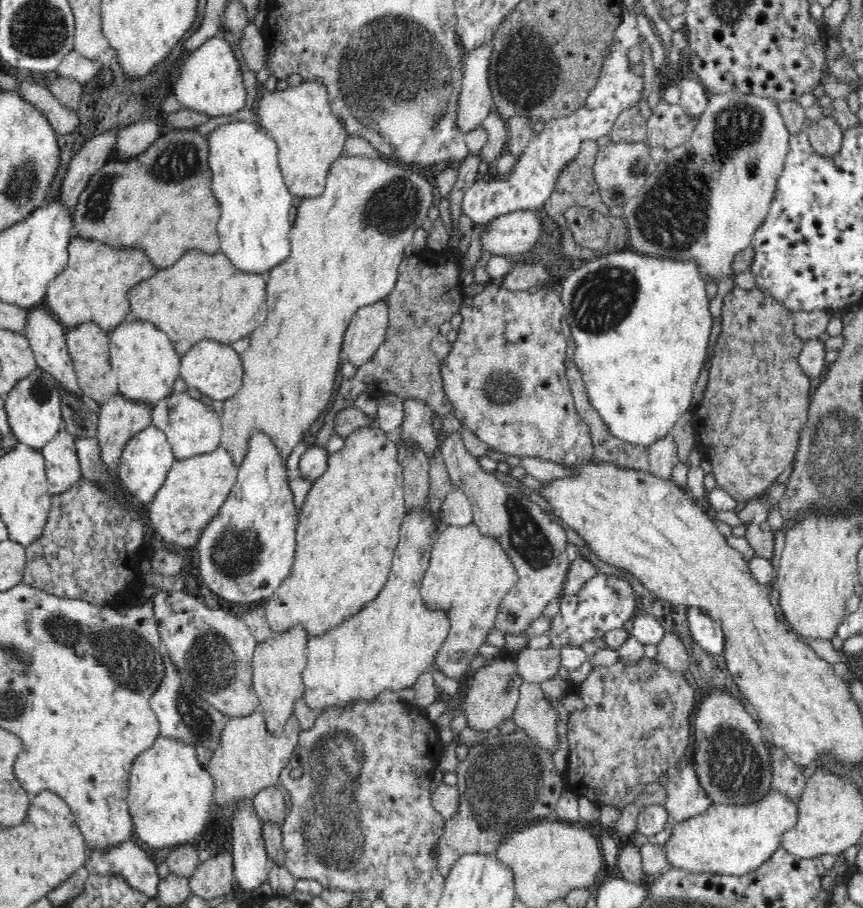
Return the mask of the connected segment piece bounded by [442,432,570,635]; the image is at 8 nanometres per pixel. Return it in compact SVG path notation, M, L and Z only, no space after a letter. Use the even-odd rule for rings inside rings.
M454 432L444 437L442 460L451 482L470 499L473 524L482 535L498 540L516 567L518 582L501 600L494 626L503 634L519 635L526 632L548 603L562 593L570 566L566 532L552 514L545 514L538 504L530 501L527 491L519 484L506 483L501 476L483 471L477 458L466 451L460 436L459 432Z

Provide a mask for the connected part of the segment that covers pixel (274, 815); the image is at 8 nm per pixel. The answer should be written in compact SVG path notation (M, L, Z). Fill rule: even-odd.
M266 786L254 796L252 809L257 814L261 824L273 822L281 824L288 814L284 801L284 789L280 786Z

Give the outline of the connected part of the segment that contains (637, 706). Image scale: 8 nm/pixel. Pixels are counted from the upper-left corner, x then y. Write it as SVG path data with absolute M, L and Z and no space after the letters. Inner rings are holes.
M657 657L640 658L638 664L624 664L620 658L610 666L594 666L592 674L584 684L578 686L580 697L584 700L584 710L574 710L568 720L568 782L569 791L576 795L588 796L590 800L610 800L610 802L594 802L598 807L602 804L615 806L622 810L630 804L646 785L656 783L662 772L674 767L686 752L690 742L690 726L692 710L694 710L694 690L690 682L684 680L682 673L670 672L659 662ZM678 706L678 724L672 724L676 718Z

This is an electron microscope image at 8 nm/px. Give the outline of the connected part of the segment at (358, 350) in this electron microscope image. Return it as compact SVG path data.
M385 301L360 306L344 332L342 349L350 364L362 366L382 344L389 323L389 306Z

